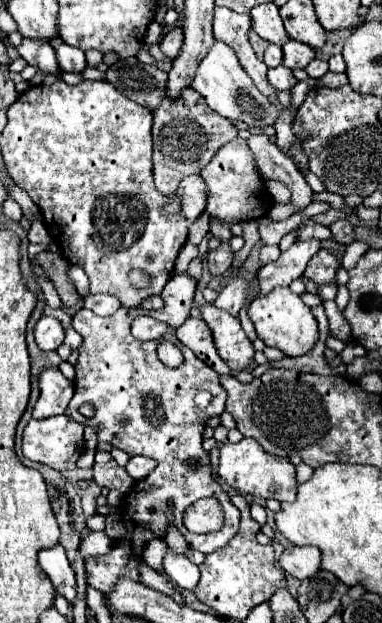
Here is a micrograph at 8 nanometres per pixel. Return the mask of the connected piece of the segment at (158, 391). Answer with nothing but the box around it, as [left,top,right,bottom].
[66,272,240,594]

